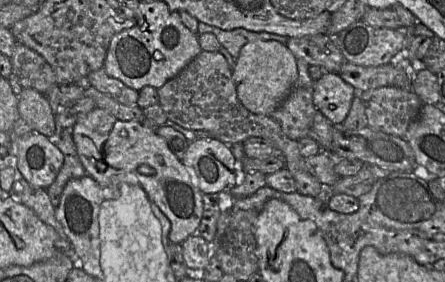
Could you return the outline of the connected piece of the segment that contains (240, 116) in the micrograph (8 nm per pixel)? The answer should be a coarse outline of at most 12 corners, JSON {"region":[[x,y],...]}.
{"region":[[220,51],[157,89],[168,119],[227,145],[273,141],[297,192],[322,198],[298,142],[240,101]]}

